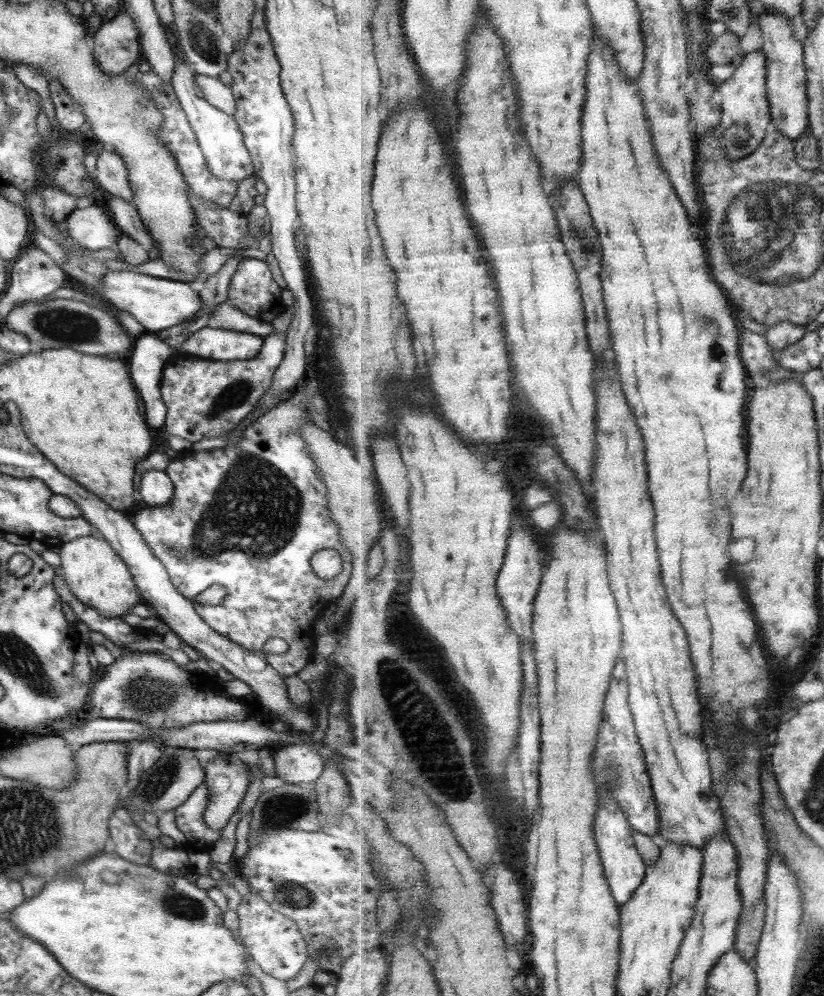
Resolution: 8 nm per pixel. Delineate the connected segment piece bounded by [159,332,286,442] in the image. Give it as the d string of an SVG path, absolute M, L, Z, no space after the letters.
M274 332L263 338L262 347L257 356L250 360L210 360L201 357L167 358L160 380L160 395L166 406L163 430L166 434L197 442L204 438L219 438L226 436L244 416L252 410L258 398L266 392L275 369L281 364L284 355L286 334Z

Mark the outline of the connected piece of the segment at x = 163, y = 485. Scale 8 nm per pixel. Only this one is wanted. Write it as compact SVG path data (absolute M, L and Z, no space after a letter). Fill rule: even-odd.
M146 470L140 477L139 496L147 508L166 503L174 491L174 484L164 471Z

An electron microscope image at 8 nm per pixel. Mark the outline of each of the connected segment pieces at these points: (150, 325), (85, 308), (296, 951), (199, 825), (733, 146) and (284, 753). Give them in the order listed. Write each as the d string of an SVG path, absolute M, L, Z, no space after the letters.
M116 271L106 272L100 278L100 283L101 286L97 290L85 286L85 283L81 283L77 288L81 288L85 294L99 294L101 299L113 305L113 308L120 312L128 312L143 326L145 332L151 334L185 322L196 315L203 306L193 285L171 279L155 278L138 272Z
M53 298L53 300L47 300L47 302L32 303L27 301L23 305L17 305L11 309L11 312L7 313L4 318L3 324L13 332L17 334L23 334L25 338L29 339L33 345L40 347L41 350L58 349L58 348L72 348L81 354L101 356L101 354L119 354L119 352L125 352L127 350L127 356L129 355L129 346L131 346L133 340L127 338L127 334L123 332L125 330L120 326L119 322L105 313L104 309L87 305L83 302L77 302L77 300L65 300L65 298Z
M251 892L240 897L240 903L234 911L242 944L249 956L265 974L277 980L291 980L308 958L306 940L295 921L275 912L262 898Z
M203 782L198 785L188 797L185 802L174 808L174 823L175 826L184 834L186 842L182 848L190 849L193 851L206 851L209 850L213 843L220 838L220 832L207 828L203 822L202 816L204 809L208 803L208 791Z
M746 53L733 76L719 82L718 90L722 94L722 122L715 129L716 137L731 159L745 159L762 146L773 125L765 53Z
M286 745L271 753L275 777L286 785L313 783L323 771L324 762L309 745Z

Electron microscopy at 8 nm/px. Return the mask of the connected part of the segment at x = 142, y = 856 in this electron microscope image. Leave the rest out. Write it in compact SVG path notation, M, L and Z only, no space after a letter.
M123 823L121 827L109 830L108 834L111 842L107 848L111 854L137 866L147 865L150 862L153 848L140 828Z

